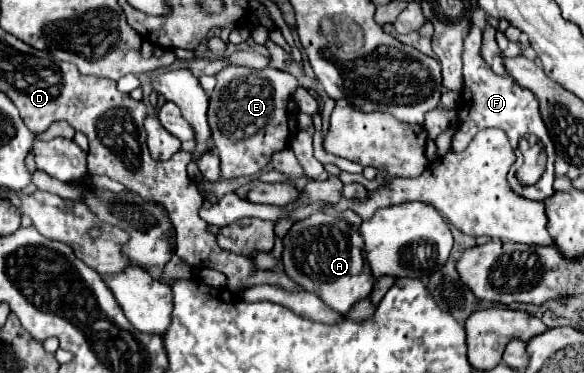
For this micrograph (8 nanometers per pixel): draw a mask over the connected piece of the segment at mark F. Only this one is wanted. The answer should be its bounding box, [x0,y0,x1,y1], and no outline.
[453,26,555,200]

